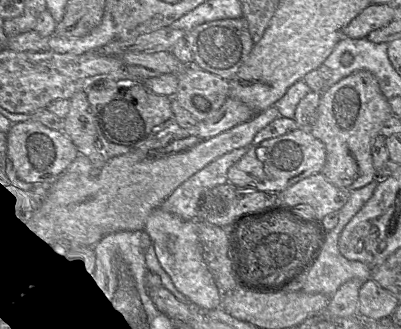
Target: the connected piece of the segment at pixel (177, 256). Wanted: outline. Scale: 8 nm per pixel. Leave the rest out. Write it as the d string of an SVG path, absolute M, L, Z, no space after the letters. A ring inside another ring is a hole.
M159 208L148 216L143 232L150 237L161 268L179 292L203 310L221 306L218 289L203 256L197 233L197 220L183 220Z

